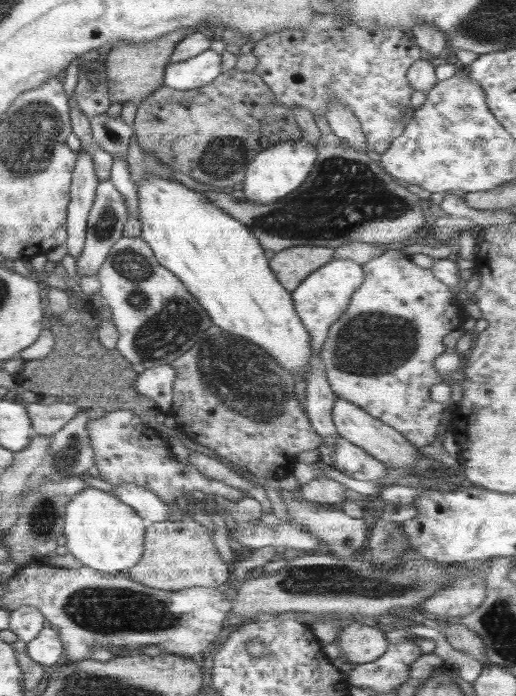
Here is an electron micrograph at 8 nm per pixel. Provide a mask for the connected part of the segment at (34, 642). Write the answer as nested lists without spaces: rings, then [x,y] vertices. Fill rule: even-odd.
[[[44,628],[26,643],[24,650],[38,664],[43,666],[59,664],[63,654],[60,633],[52,628]]]

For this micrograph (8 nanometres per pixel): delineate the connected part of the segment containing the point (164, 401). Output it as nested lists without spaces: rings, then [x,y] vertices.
[[[162,365],[138,374],[134,389],[140,394],[150,397],[161,406],[164,413],[169,413],[173,402],[173,382],[176,369],[172,365]]]

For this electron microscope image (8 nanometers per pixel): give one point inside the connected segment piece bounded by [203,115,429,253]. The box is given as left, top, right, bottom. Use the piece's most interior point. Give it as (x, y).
(352, 198)

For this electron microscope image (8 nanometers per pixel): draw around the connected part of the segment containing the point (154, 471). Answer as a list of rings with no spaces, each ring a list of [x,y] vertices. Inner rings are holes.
[[[120,409],[106,413],[98,419],[90,418],[86,430],[94,449],[94,464],[98,469],[98,476],[113,486],[136,484],[148,488],[176,511],[176,500],[186,493],[198,496],[206,493],[219,495],[232,503],[247,497],[247,493],[238,488],[202,475],[189,461],[180,462],[160,434],[130,410]]]

